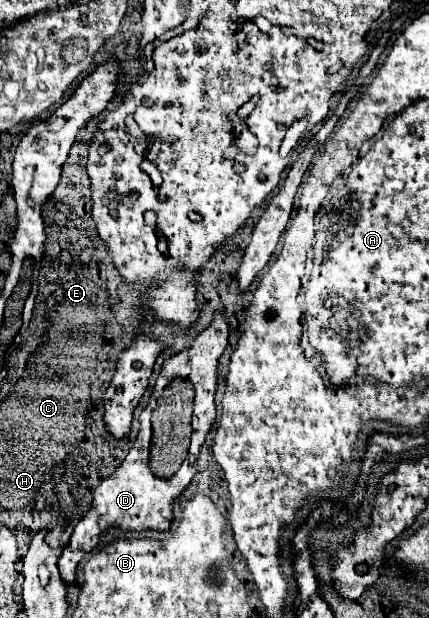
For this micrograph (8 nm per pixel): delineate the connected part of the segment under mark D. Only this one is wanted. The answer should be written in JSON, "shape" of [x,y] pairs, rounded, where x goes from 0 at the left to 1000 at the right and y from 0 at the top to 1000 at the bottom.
{"shape":[[[317,710],[301,736],[268,761],[268,767],[245,773],[221,790],[217,819],[175,851],[161,880],[152,883],[147,900],[138,906],[138,926],[152,945],[175,945],[175,926],[193,903],[193,893],[207,896],[212,890],[221,890],[235,867],[254,854],[277,854],[291,861],[338,861],[338,858],[389,861],[399,854],[403,816],[417,806],[417,799],[445,782],[455,767],[445,762],[434,765],[429,761],[415,761],[396,775],[361,773],[347,761],[350,710],[340,717],[336,714]]]}

